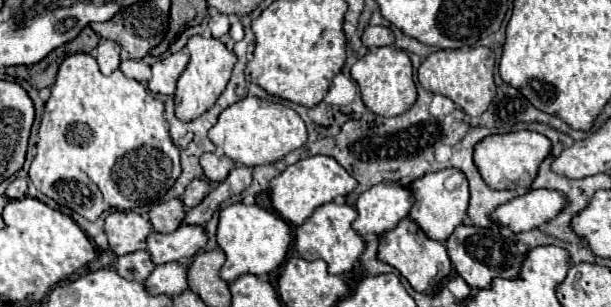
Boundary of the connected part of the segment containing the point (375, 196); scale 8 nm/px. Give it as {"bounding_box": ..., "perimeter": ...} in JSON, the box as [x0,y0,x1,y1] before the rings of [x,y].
{"bounding_box":[353,181,413,235],"perimeter":[[[383,181],[359,197],[359,217],[353,227],[359,235],[381,235],[409,215],[413,201],[413,193],[407,187],[393,181]]]}

